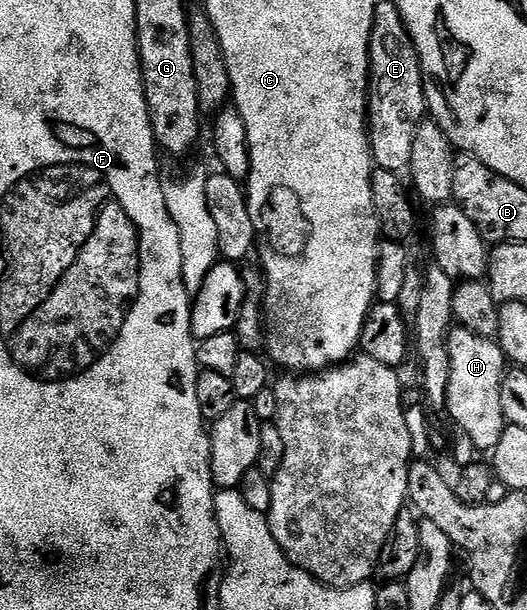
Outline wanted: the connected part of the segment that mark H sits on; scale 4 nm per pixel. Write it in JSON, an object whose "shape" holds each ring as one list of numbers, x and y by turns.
{"shape":[[460,326,449,329,448,345,449,357,451,358,451,382,447,386,444,411,449,412,450,418,457,423,456,431,460,435,471,438,473,447,478,453,492,453,493,448,499,446,499,438,503,438,503,430,507,426,499,402,499,386,507,371,507,361,503,350,497,345,496,339,488,340]]}

